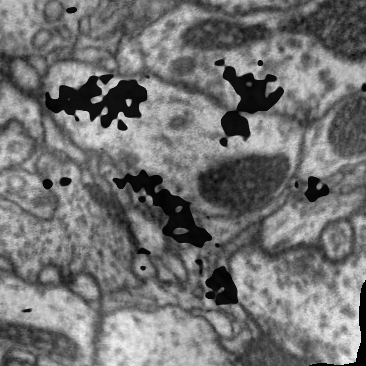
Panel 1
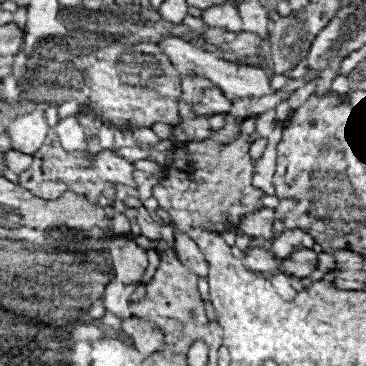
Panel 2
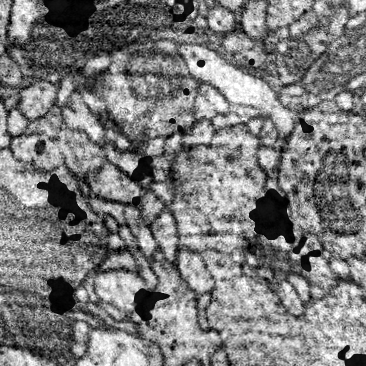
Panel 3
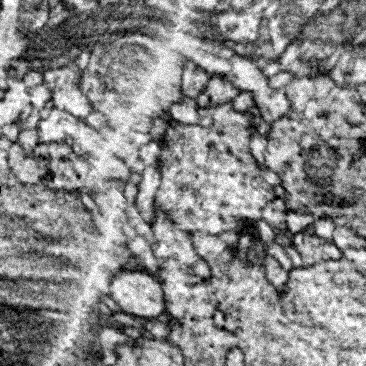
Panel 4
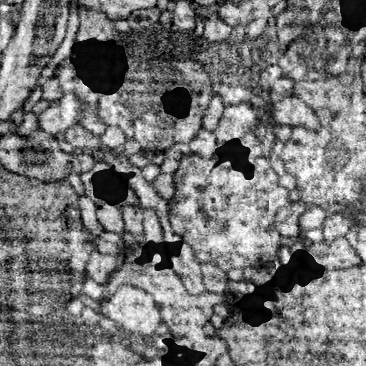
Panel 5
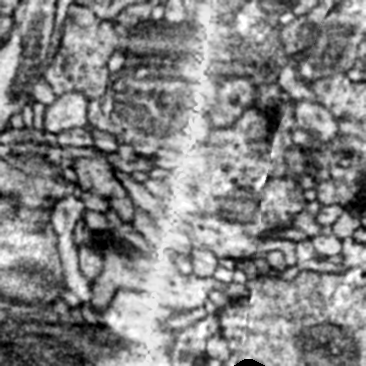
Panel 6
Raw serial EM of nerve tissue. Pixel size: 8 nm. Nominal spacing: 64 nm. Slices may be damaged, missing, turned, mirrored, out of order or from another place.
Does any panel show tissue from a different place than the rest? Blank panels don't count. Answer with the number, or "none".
1

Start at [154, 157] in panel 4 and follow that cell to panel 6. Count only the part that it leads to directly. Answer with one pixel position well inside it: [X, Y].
[156, 187]

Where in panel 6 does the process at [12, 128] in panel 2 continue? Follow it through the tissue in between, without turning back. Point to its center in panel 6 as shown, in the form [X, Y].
[71, 111]

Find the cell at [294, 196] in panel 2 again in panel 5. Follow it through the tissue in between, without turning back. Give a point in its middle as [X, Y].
[345, 167]

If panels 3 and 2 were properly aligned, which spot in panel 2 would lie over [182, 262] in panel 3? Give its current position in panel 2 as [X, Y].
[177, 240]

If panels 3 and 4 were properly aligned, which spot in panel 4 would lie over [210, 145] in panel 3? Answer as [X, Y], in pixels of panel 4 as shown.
[194, 127]

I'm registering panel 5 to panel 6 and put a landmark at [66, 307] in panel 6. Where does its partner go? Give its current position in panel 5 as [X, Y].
[71, 302]

